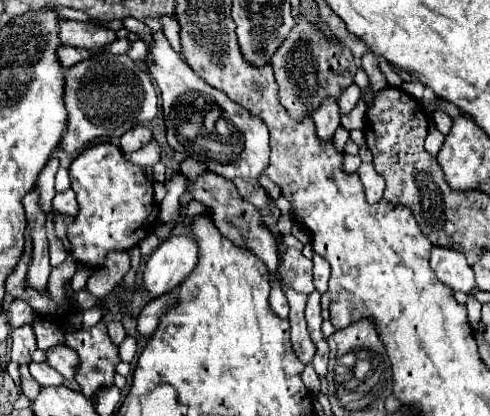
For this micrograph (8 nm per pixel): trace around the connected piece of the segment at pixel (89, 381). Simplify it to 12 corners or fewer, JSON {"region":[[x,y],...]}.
{"region":[[104,325],[68,331],[76,383],[92,399],[112,385],[120,355]]}

